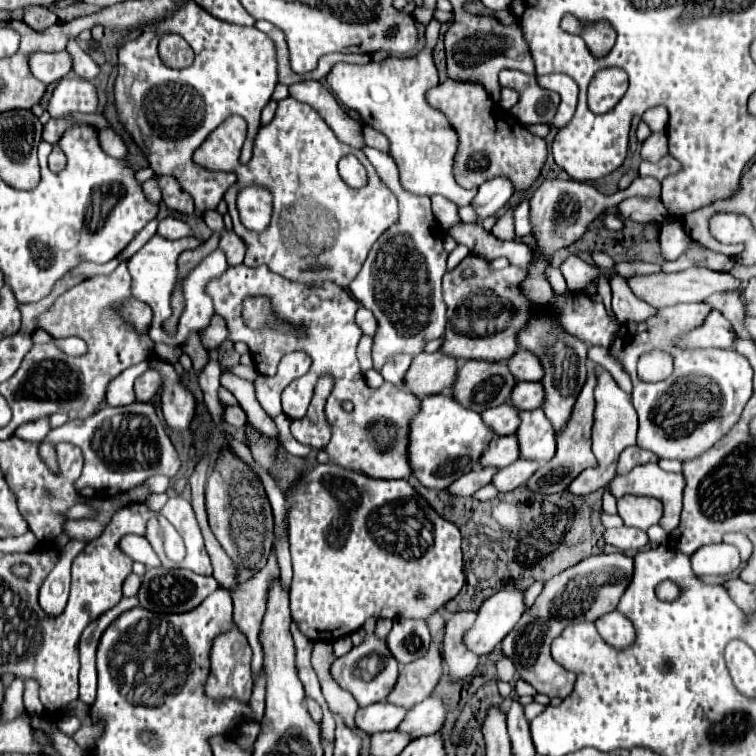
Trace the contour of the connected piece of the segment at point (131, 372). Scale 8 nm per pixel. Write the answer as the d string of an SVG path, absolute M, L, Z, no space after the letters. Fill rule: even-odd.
M144 360L140 364L134 364L134 366L126 368L120 376L116 376L108 384L108 390L106 390L106 402L108 402L108 406L126 406L126 404L132 404L136 400L132 384L146 370L150 370L150 362Z

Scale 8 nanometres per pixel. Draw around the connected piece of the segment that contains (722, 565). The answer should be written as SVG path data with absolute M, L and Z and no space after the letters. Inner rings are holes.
M712 544L702 546L698 552L694 552L690 556L690 562L696 576L728 574L730 570L738 568L740 552L732 544Z

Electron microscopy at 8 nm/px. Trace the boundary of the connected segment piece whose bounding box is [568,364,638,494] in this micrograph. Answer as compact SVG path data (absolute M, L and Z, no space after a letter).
M596 364L594 372L598 376L598 386L594 390L594 396L596 396L596 422L594 422L594 430L592 430L592 450L594 450L594 456L598 458L598 468L584 470L582 474L578 474L568 486L568 490L572 494L590 494L590 492L596 492L596 490L604 488L606 484L610 484L610 480L616 474L616 460L618 460L620 452L624 448L636 444L638 414L634 412L632 396L626 394L614 382L614 378L610 378L610 374L606 370L602 370L602 366Z

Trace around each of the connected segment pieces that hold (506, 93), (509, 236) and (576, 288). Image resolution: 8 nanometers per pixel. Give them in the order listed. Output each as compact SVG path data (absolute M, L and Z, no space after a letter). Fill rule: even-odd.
M502 88L502 100L500 100L500 106L502 106L502 108L510 110L512 106L518 104L518 100L520 100L520 94L518 94L516 90L512 90L512 88Z
M512 204L506 208L506 212L500 216L500 220L496 222L496 226L492 228L492 234L496 238L502 238L502 240L514 240L514 210L518 208L518 204Z
M570 254L562 264L560 264L560 272L564 274L566 282L568 282L568 288L572 292L580 292L584 290L596 276L596 272L600 272L598 268L592 268L588 266L584 260L580 260L578 256Z

